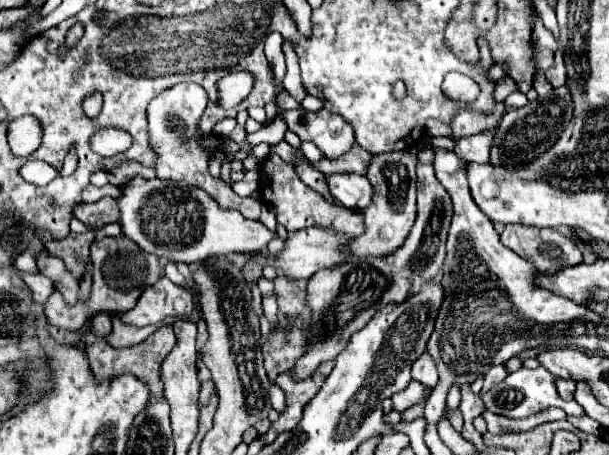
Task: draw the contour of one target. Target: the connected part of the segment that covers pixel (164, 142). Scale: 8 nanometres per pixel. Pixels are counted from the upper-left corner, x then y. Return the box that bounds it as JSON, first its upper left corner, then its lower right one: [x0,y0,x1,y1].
[148,82,262,220]

